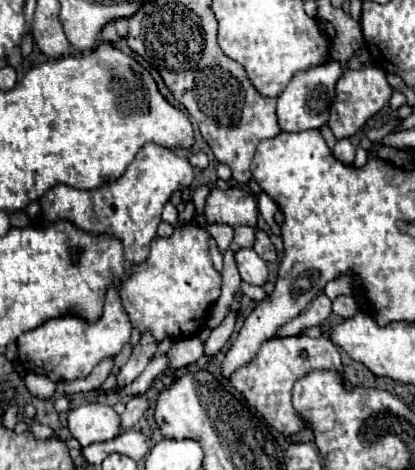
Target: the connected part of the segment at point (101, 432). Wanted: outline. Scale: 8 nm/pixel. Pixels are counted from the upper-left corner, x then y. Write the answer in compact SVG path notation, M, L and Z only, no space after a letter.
M87 402L69 410L67 428L81 446L113 440L119 434L119 414L111 406Z

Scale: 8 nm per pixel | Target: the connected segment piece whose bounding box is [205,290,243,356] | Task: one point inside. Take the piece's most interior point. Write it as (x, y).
(220, 335)

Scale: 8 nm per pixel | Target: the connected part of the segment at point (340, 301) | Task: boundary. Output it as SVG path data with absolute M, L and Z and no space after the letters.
M337 296L333 300L333 312L343 316L343 318L351 318L351 316L355 316L359 312L359 306L357 306L353 296Z

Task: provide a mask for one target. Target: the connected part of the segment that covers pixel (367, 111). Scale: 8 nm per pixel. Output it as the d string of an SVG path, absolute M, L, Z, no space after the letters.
M367 66L361 70L347 70L337 82L337 94L335 94L335 104L331 108L331 118L327 126L331 128L333 136L337 140L353 136L375 112L379 112L391 98L393 90L385 80L385 72L377 66Z

